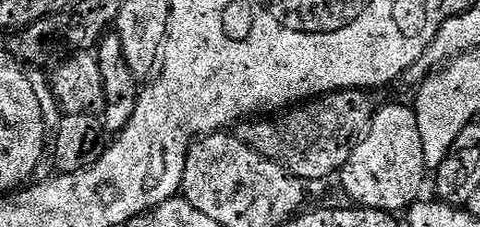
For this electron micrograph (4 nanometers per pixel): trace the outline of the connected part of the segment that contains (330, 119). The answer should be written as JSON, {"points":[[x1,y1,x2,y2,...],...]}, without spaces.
{"points":[[348,88,345,92,329,92,325,96,318,96,306,100,280,114,270,115,268,118,257,118,252,122,245,122,240,125,239,135,246,144,254,150,276,161,277,164,284,164,294,176,301,180,312,182,321,180,324,176,340,173,345,163,351,158,351,154,367,138,367,134,373,125,373,114,375,103,368,91]]}

